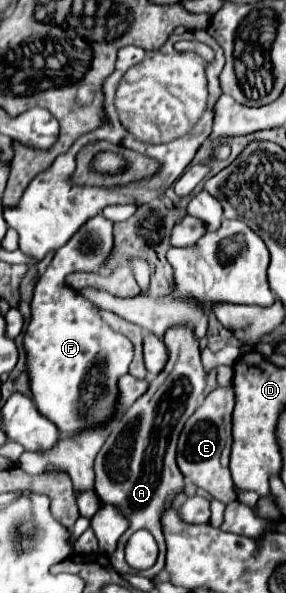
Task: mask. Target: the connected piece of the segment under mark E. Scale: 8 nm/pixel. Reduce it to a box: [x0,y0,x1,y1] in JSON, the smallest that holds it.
[177,365,237,505]

